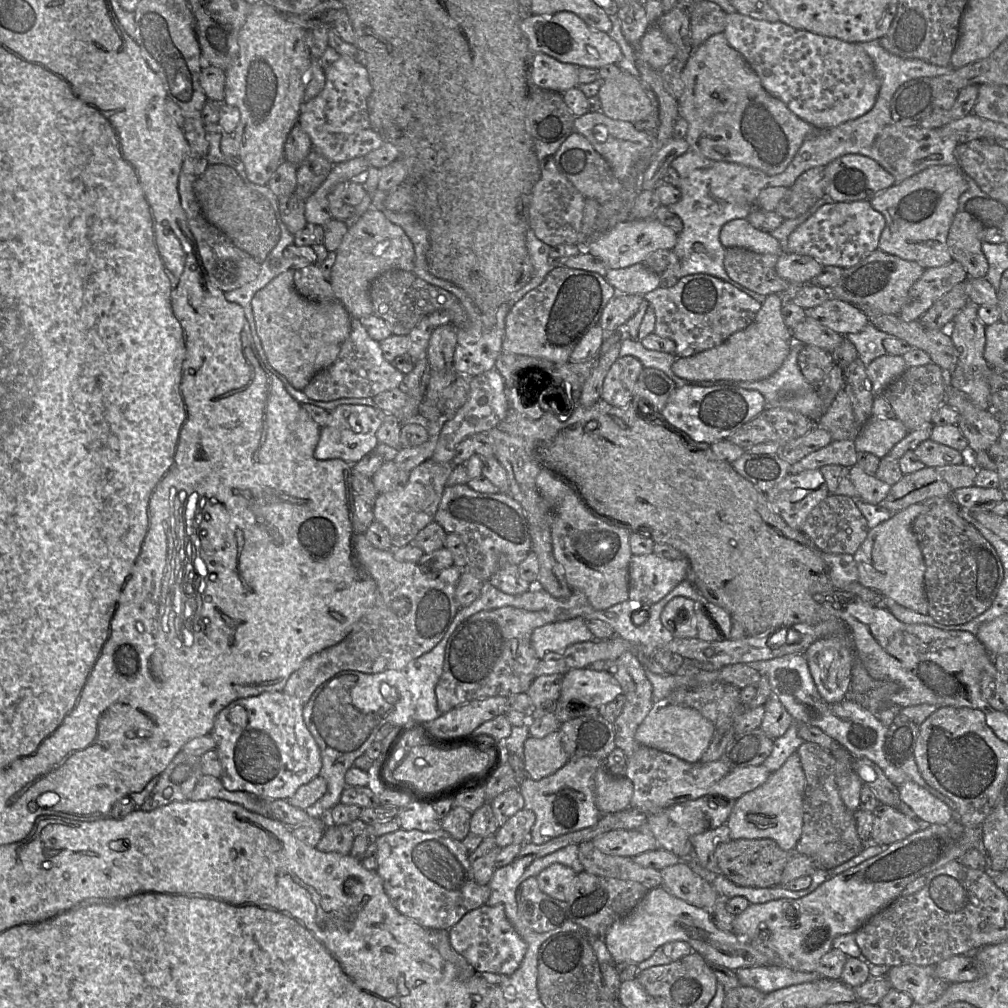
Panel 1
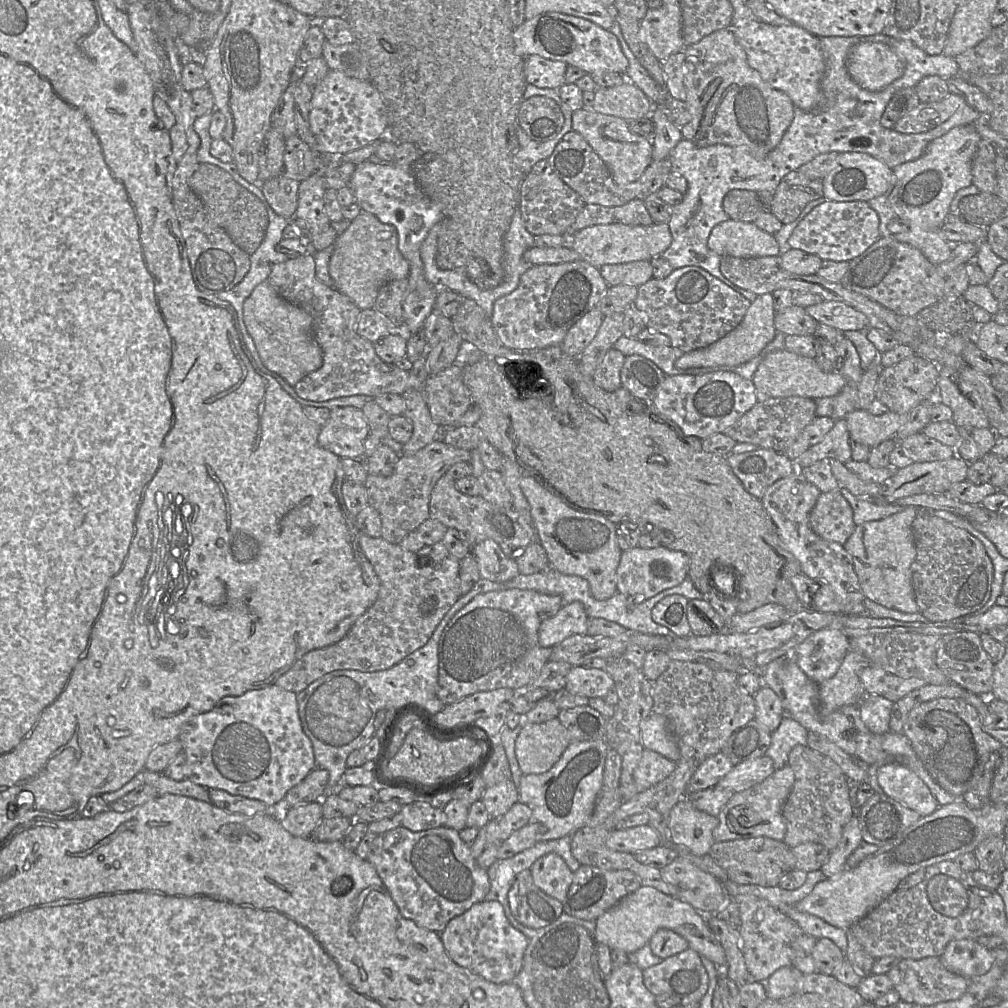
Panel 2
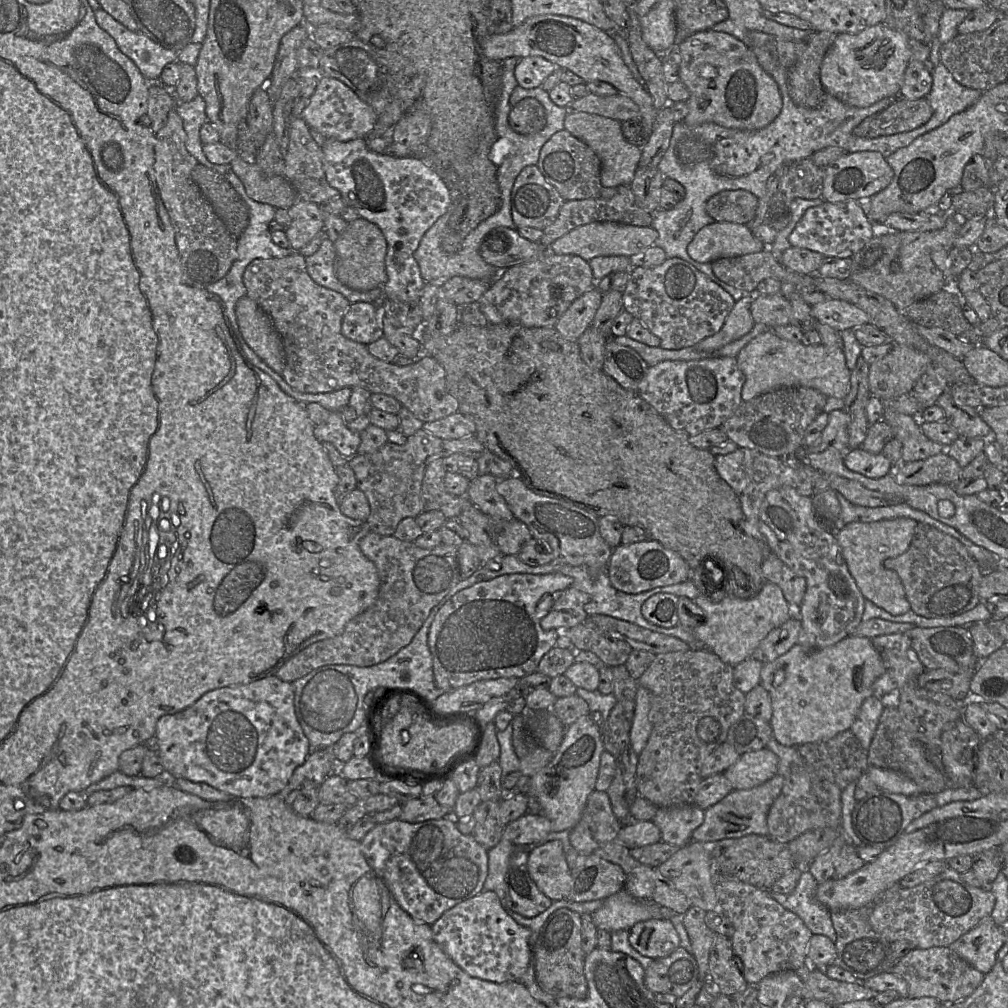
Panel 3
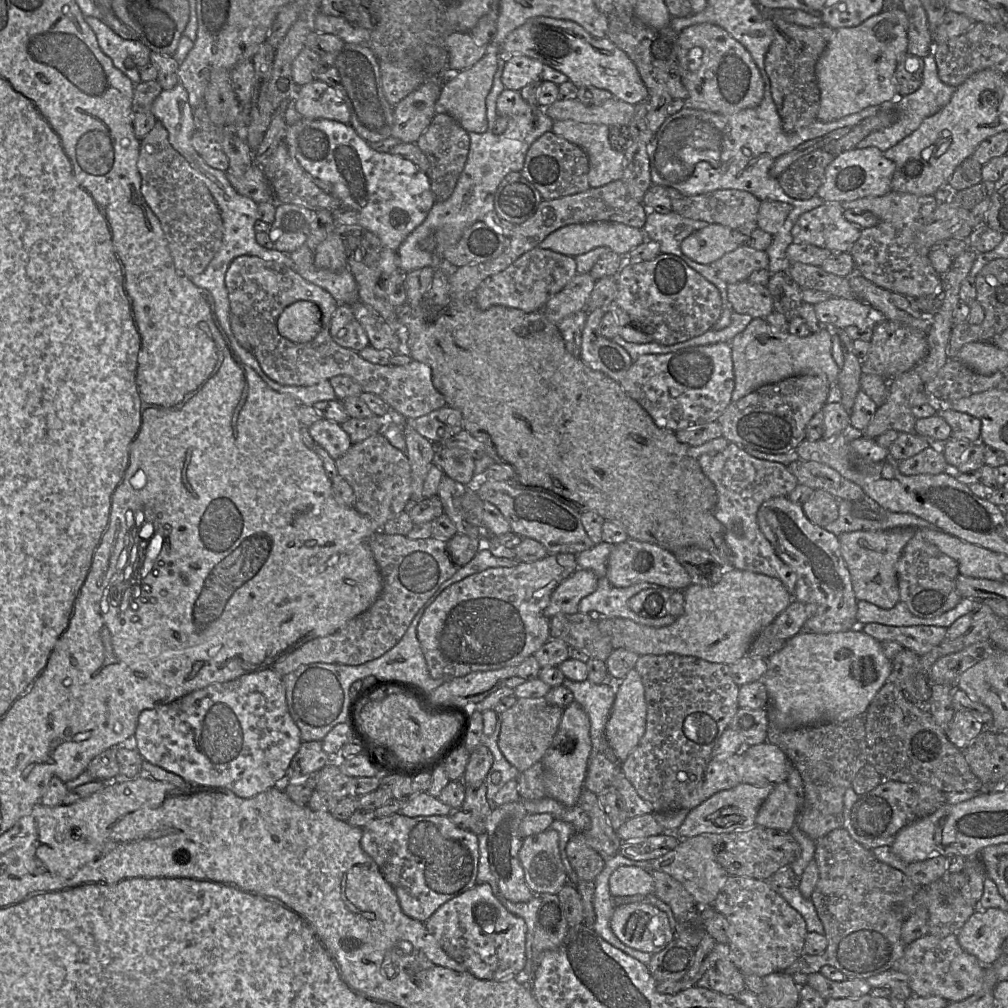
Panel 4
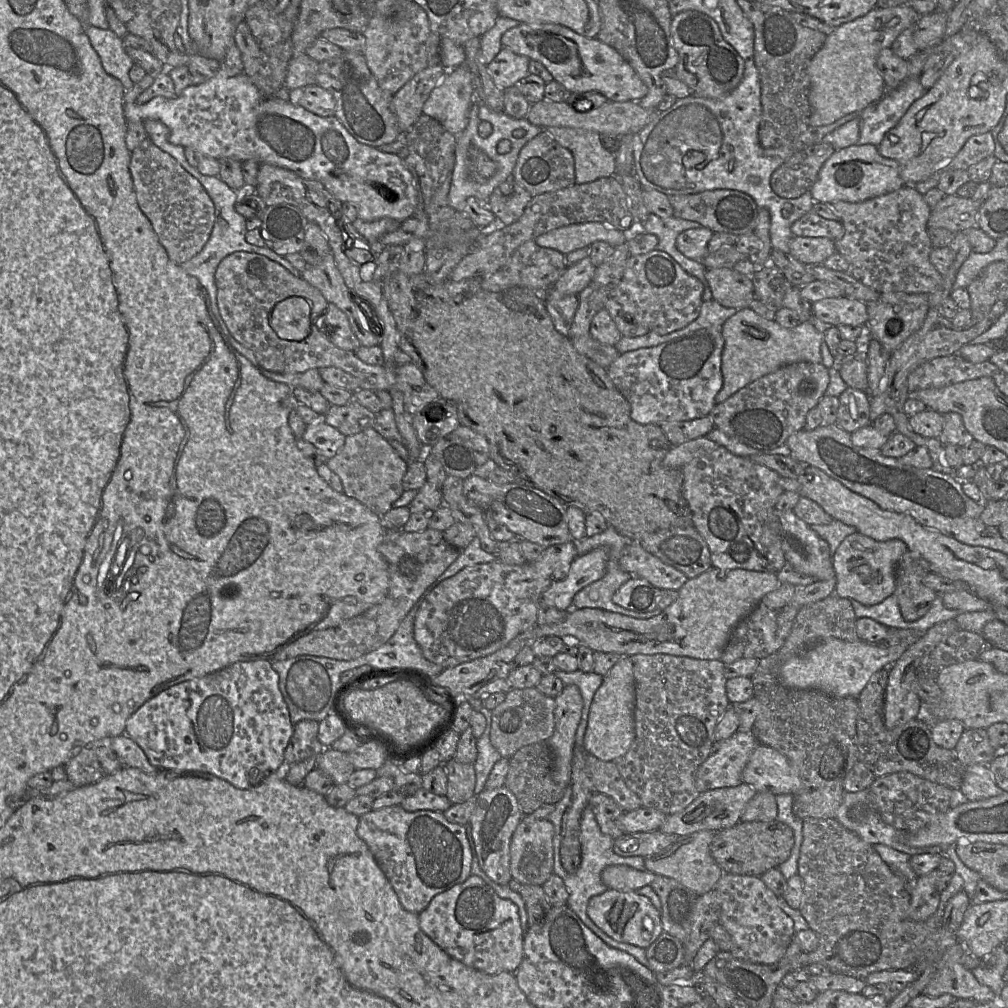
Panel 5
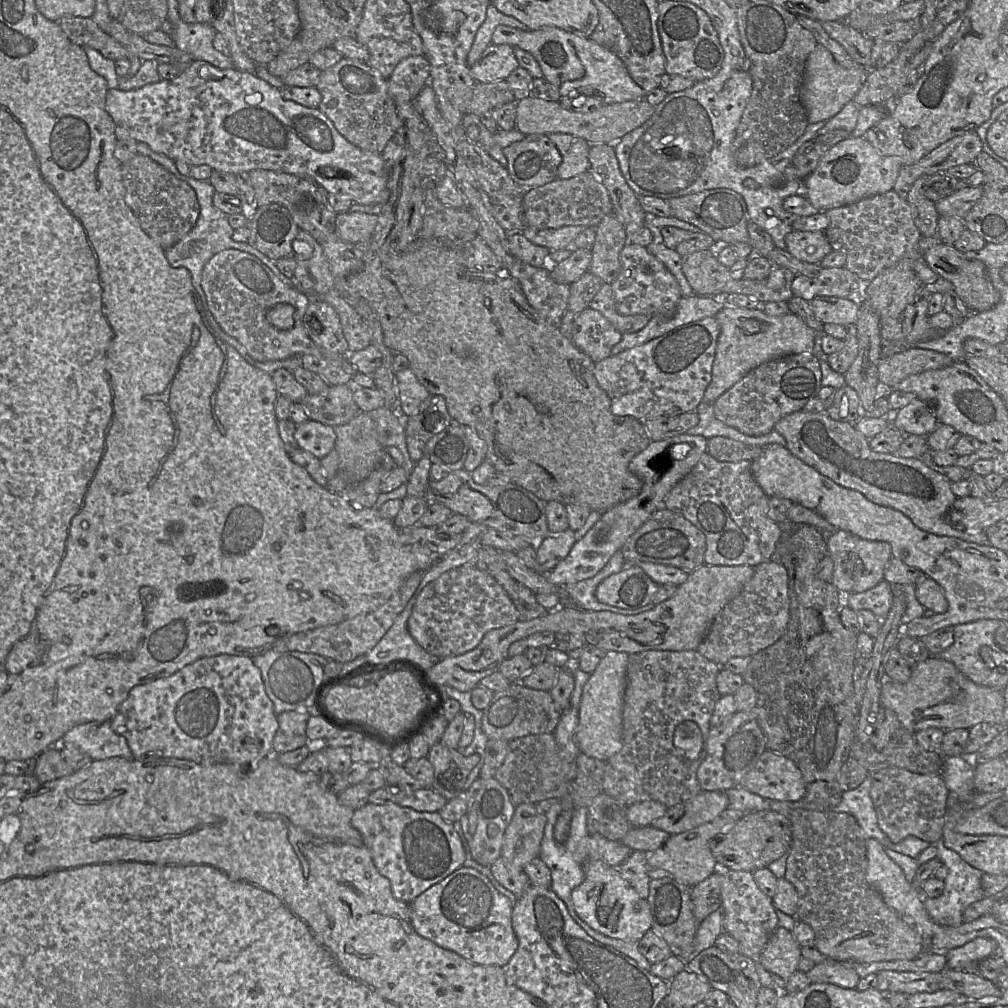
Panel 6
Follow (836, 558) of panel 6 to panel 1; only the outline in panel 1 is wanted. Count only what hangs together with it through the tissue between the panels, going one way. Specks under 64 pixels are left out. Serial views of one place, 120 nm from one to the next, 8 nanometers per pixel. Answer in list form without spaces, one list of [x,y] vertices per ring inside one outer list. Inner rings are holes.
[[[922,503],[912,504],[897,512],[892,518],[869,529],[864,542],[855,552],[858,582],[863,586],[893,599],[899,605],[922,615],[928,614],[925,593],[925,562],[912,530],[912,524],[922,511]]]

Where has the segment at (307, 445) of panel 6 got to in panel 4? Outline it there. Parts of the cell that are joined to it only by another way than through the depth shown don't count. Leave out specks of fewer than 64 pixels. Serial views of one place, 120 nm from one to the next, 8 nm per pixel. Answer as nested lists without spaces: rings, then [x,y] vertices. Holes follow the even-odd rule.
[[[320,418],[309,428],[314,442],[334,459],[342,457],[352,445],[350,437],[335,421]]]

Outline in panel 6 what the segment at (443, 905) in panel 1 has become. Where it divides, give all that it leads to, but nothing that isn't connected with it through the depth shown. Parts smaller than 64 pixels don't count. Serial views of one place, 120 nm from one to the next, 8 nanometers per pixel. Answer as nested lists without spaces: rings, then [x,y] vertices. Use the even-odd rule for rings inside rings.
[[[368,802],[354,811],[351,822],[361,834],[364,844],[371,853],[375,867],[388,880],[394,896],[408,904],[429,887],[464,866],[465,850],[461,838],[452,823],[444,820],[439,812],[416,811],[396,803],[374,804]]]

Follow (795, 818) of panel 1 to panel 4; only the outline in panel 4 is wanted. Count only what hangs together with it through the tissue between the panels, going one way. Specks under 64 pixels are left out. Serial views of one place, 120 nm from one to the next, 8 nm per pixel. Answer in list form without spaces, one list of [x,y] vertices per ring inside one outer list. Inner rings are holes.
[[[740,783],[729,790],[717,792],[695,808],[689,810],[687,817],[676,830],[675,835],[679,839],[684,839],[698,835],[713,836],[751,828],[756,825],[755,819],[759,808],[774,786],[772,784],[754,786]]]

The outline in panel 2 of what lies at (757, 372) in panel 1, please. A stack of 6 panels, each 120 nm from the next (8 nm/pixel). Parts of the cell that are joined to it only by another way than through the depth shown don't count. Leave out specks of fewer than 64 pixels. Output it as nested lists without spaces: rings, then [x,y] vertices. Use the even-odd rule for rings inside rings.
[[[772,294],[758,295],[751,302],[743,320],[727,335],[711,345],[683,354],[675,362],[679,369],[700,367],[737,367],[764,354],[766,347],[775,339],[777,331],[774,324],[775,307]]]

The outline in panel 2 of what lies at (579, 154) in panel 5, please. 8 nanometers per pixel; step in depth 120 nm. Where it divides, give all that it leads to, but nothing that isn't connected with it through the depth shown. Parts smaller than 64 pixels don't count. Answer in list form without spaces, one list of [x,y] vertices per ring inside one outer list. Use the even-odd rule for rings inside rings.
[[[579,109],[572,113],[572,131],[583,136],[607,166],[615,183],[619,185],[638,181],[652,162],[651,138],[633,133],[628,127],[628,122],[622,118],[594,110]]]

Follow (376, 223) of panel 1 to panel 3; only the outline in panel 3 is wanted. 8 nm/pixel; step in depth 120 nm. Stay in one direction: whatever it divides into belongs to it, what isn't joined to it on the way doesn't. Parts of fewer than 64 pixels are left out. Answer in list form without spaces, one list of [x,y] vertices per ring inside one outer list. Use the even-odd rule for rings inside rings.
[[[363,219],[349,222],[335,241],[335,274],[346,287],[357,291],[381,289],[387,281],[385,256],[387,242],[381,229]]]

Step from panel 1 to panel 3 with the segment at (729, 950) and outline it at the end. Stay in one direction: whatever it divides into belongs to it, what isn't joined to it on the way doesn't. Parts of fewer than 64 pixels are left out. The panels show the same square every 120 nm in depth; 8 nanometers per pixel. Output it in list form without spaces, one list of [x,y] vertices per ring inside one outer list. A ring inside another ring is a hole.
[[[626,891],[620,892],[606,898],[600,909],[592,914],[592,922],[597,929],[603,929],[609,933],[616,931],[629,931],[638,922],[650,919],[671,919],[672,910],[663,907],[651,899],[636,898]]]

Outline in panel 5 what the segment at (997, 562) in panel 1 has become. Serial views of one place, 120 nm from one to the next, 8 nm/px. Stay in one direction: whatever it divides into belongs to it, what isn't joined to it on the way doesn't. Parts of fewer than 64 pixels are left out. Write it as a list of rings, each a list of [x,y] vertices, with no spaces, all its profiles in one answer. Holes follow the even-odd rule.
[[[907,550],[900,558],[895,572],[895,592],[902,617],[907,621],[922,618],[930,609],[938,594],[923,584],[923,578],[930,573],[930,564],[917,553]]]

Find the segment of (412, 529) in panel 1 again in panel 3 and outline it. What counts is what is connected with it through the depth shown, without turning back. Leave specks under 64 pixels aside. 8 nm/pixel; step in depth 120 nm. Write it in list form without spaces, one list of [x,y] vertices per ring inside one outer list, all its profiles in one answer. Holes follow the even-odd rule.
[[[419,431],[406,438],[402,446],[386,443],[373,453],[356,454],[348,459],[348,466],[357,479],[357,488],[366,496],[370,505],[367,524],[371,532],[382,536],[393,536],[399,522],[404,518],[416,518],[422,509],[421,488],[427,464],[433,459],[443,459],[452,455],[477,458],[485,451],[476,437],[457,440],[443,440]]]

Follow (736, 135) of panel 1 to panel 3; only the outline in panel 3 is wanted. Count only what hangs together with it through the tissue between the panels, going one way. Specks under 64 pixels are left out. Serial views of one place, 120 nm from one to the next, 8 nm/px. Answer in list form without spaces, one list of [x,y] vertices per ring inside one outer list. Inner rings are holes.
[[[713,30],[695,33],[677,44],[681,55],[679,76],[689,90],[688,114],[683,123],[696,126],[715,123],[738,130],[759,130],[773,122],[782,109],[782,96],[777,83],[760,66],[754,52],[731,34]]]

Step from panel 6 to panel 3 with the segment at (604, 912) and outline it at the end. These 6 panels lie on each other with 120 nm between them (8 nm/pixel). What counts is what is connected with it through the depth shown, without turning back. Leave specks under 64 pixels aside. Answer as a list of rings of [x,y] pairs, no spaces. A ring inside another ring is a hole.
[[[669,919],[638,922],[628,932],[631,946],[654,959],[668,956],[680,946],[679,935]]]

